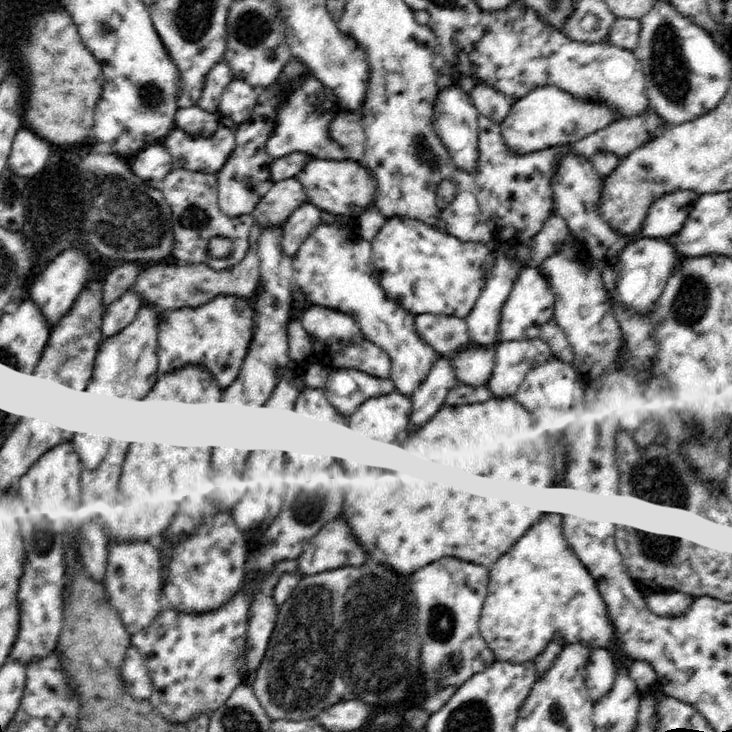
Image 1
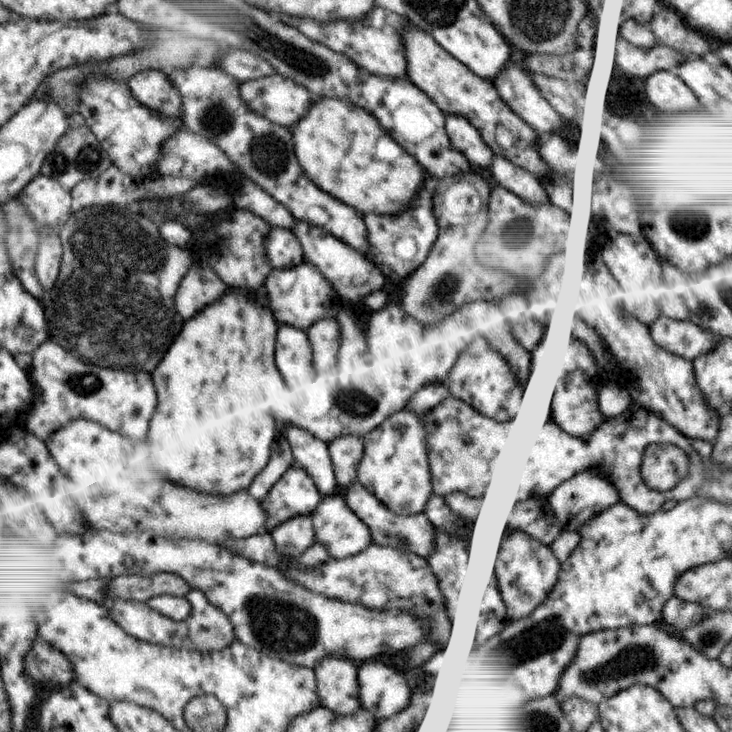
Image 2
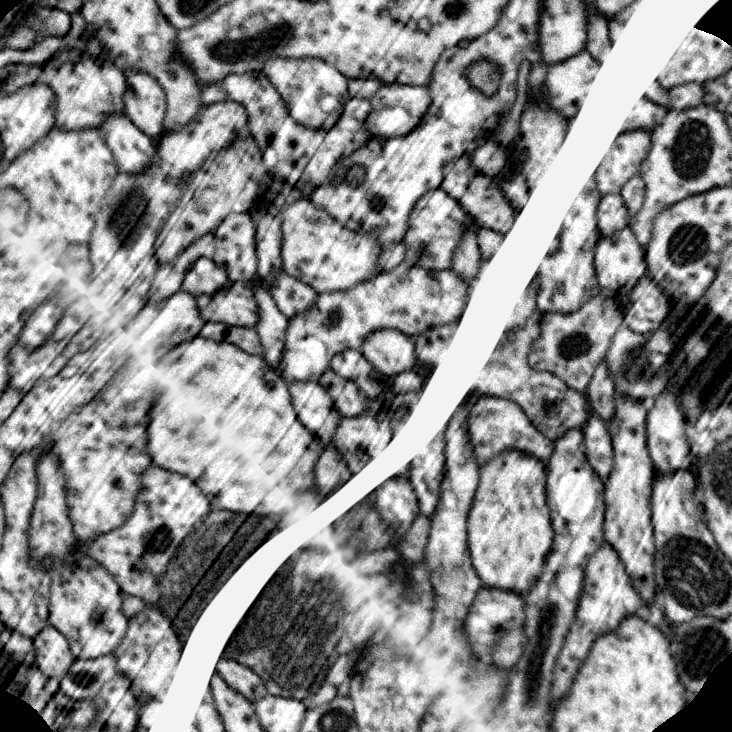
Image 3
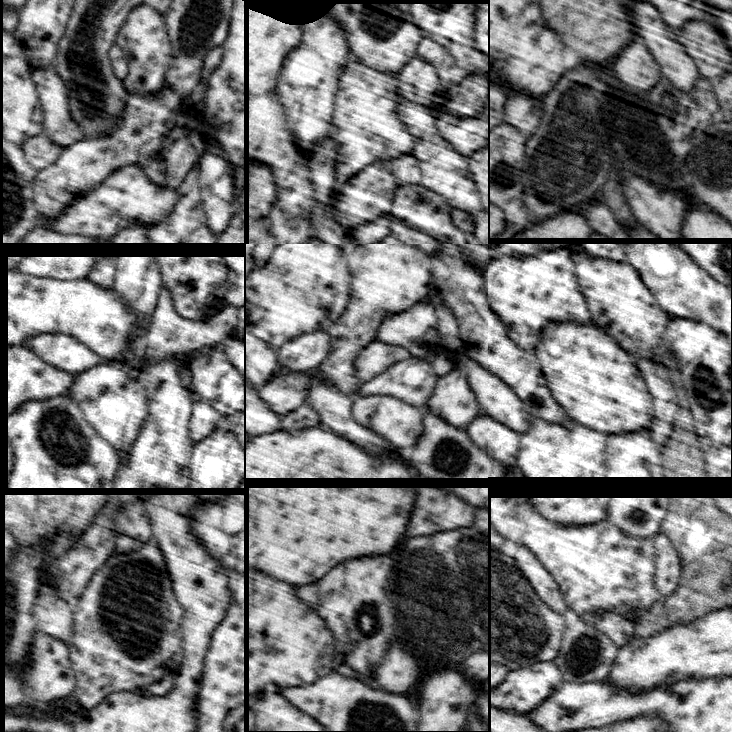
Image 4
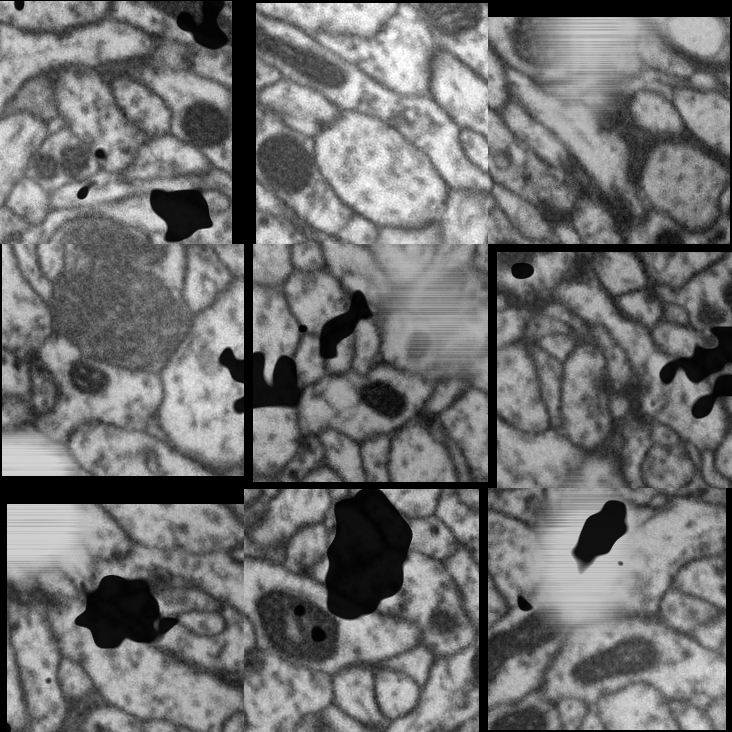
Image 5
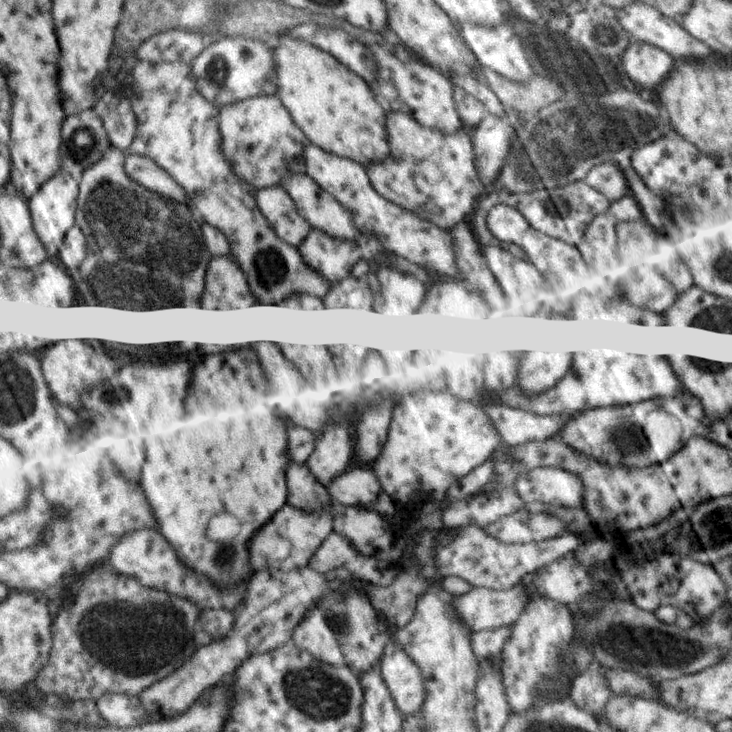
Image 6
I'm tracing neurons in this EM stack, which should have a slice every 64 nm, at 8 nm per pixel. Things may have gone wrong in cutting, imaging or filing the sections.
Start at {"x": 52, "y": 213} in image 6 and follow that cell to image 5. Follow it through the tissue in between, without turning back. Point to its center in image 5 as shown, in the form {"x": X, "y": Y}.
{"x": 28, "y": 199}

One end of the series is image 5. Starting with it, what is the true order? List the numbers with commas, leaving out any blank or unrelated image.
5, 2, 3, 1, 4, 6

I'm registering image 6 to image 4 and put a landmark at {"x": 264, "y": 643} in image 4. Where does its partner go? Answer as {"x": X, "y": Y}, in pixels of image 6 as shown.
{"x": 85, "y": 505}

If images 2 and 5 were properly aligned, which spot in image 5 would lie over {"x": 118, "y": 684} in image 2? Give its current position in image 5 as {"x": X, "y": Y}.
{"x": 148, "y": 699}

